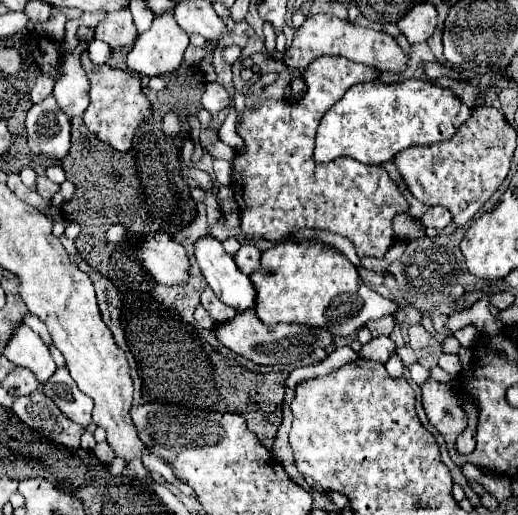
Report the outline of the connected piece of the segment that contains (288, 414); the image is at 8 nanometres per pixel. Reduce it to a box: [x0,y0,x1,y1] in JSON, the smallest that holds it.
[272,389,304,485]

